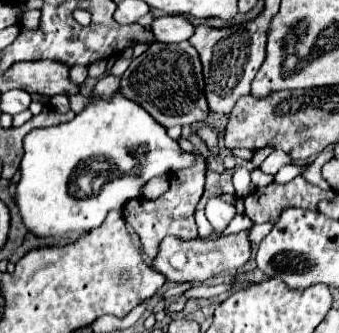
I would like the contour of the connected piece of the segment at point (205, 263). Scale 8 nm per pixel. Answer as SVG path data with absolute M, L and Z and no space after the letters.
M247 230L239 234L229 234L221 236L217 240L203 240L203 238L193 238L193 240L181 240L175 236L167 236L159 244L159 252L153 258L153 268L161 272L169 282L203 282L219 272L229 272L237 270L249 260L251 254L251 244L247 240Z

